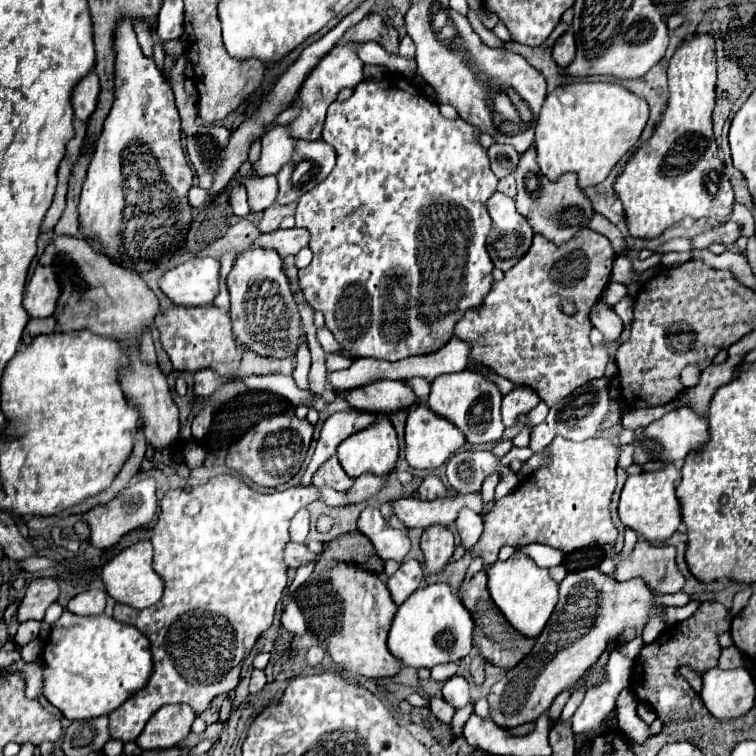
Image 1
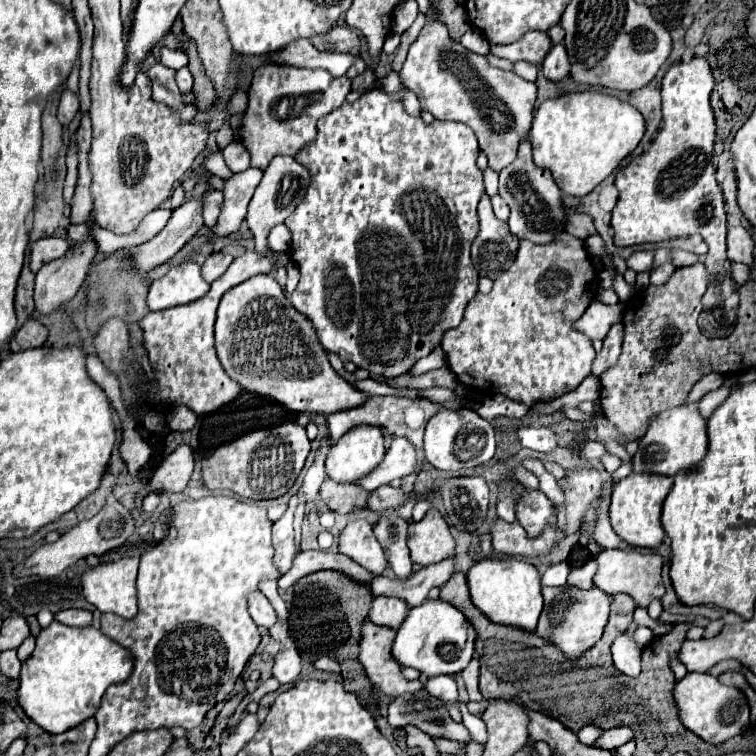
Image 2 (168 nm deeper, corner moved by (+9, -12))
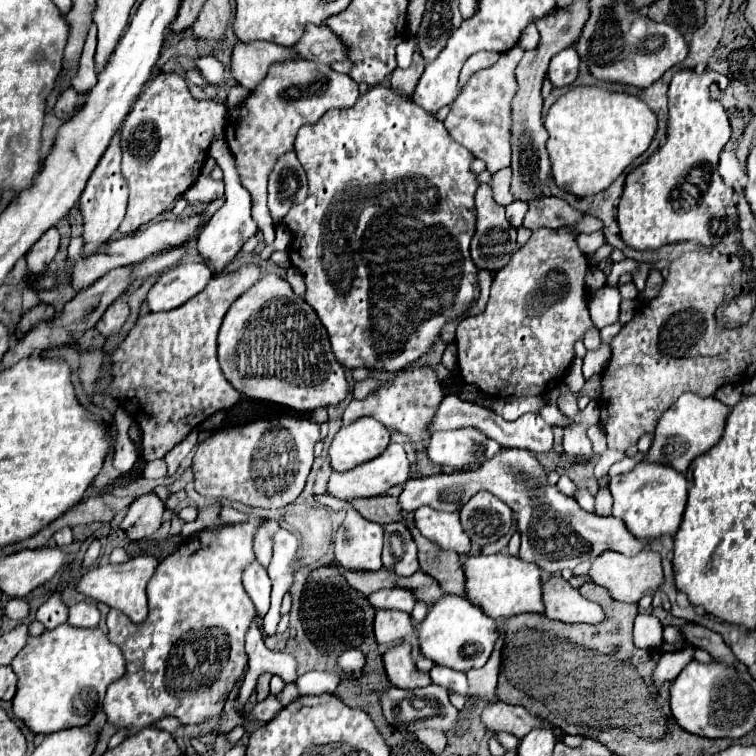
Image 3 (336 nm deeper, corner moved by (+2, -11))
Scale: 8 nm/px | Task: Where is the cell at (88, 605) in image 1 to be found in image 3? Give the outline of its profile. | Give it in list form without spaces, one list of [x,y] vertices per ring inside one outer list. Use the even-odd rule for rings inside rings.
[[[76,603],[70,607],[68,623],[72,627],[96,627],[100,621],[100,611],[94,603]]]

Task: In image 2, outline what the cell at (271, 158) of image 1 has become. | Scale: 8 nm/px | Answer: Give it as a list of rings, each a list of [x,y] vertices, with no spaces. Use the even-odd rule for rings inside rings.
[[[247,168],[245,172],[233,174],[233,178],[229,178],[225,182],[223,194],[225,194],[225,204],[219,216],[219,222],[211,228],[217,236],[227,236],[231,232],[237,232],[241,222],[245,220],[247,214],[247,204],[257,188],[257,184],[261,182],[263,172],[259,168]]]

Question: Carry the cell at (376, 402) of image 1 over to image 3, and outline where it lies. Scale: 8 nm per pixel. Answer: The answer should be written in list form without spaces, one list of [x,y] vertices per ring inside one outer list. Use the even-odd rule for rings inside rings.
[[[262,275],[232,303],[218,333],[218,361],[236,391],[296,411],[338,405],[350,391],[316,311],[278,275]]]

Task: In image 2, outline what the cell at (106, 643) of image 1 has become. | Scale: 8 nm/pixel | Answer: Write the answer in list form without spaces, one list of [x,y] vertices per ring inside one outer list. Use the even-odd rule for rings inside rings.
[[[57,620],[37,636],[33,654],[23,662],[19,676],[17,702],[25,714],[49,734],[61,734],[95,716],[105,690],[129,680],[133,672],[131,652],[109,640],[101,630],[73,628]]]

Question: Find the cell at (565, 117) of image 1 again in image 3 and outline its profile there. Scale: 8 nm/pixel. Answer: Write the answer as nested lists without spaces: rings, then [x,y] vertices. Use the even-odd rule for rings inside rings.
[[[574,87],[550,107],[544,125],[550,133],[548,153],[556,185],[572,195],[588,197],[608,189],[650,147],[656,115],[634,95],[602,87]]]

